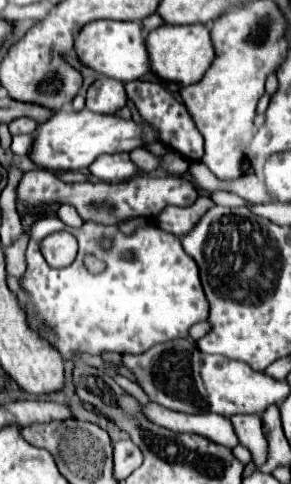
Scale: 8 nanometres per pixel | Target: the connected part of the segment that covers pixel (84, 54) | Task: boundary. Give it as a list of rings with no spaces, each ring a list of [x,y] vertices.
[[[114,20],[90,22],[76,36],[76,54],[86,66],[120,82],[138,80],[152,72],[142,22],[114,22]]]

